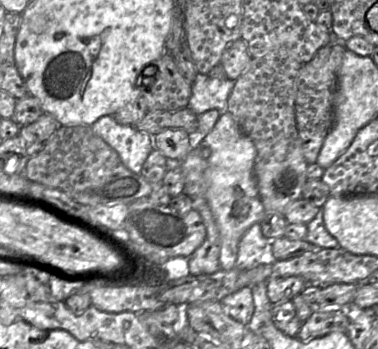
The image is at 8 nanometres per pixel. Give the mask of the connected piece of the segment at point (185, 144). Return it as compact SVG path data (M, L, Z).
M165 129L154 135L154 149L158 149L168 160L168 168L172 162L181 162L192 148L200 147L205 136L189 134L183 129Z

